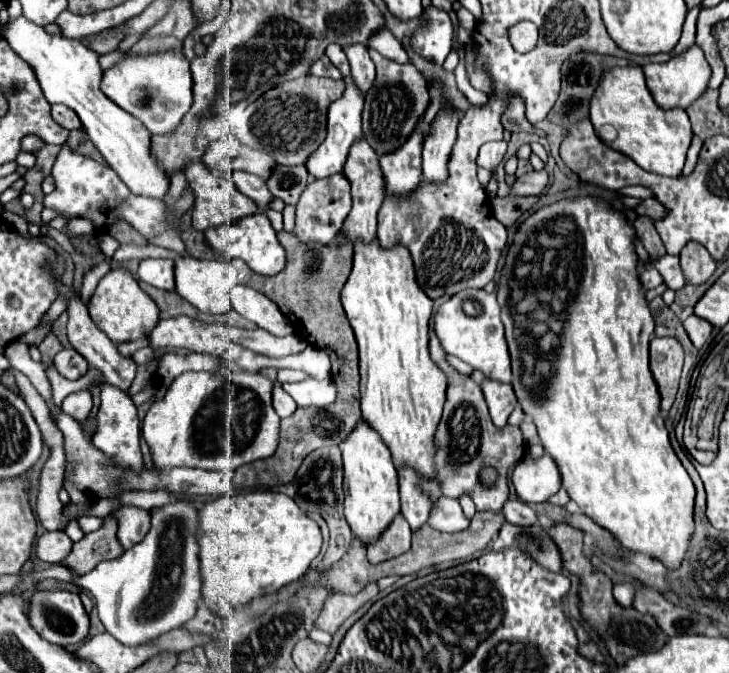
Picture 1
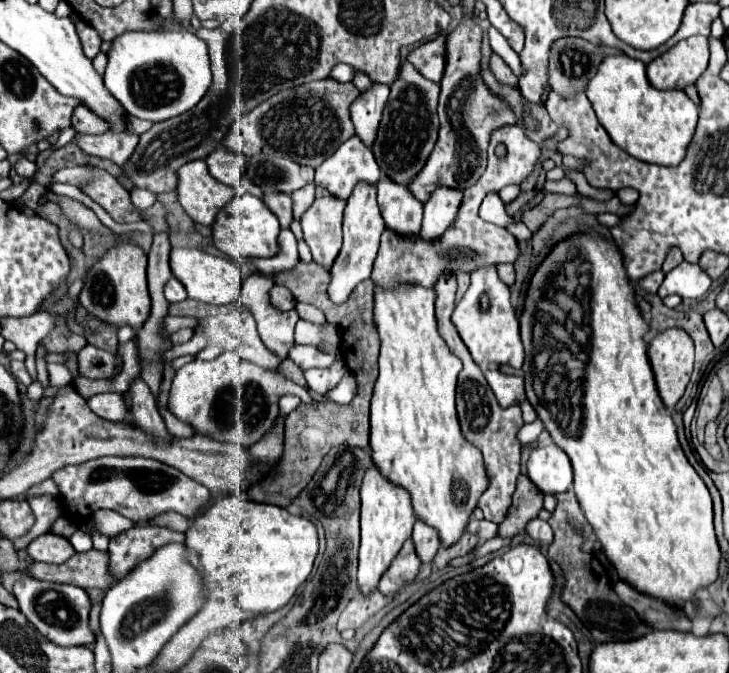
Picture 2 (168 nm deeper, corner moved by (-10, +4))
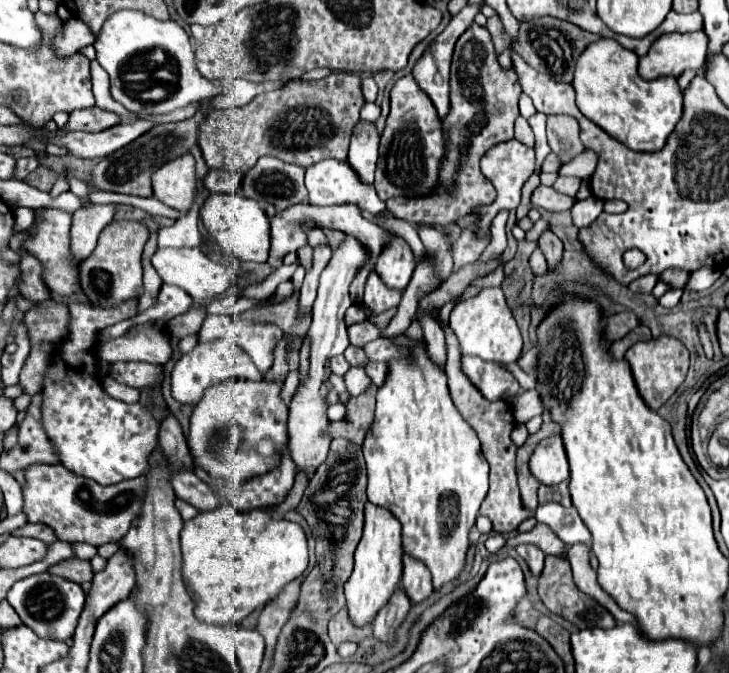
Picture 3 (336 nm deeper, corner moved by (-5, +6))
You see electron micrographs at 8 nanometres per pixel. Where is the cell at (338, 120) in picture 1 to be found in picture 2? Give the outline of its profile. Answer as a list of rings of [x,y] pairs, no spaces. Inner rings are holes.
[[[349,137],[329,159],[325,159],[317,169],[315,169],[315,185],[327,189],[331,195],[339,195],[343,199],[347,199],[353,191],[353,187],[357,185],[357,181],[371,181],[377,183],[379,181],[379,165],[373,157],[373,151],[357,137]]]

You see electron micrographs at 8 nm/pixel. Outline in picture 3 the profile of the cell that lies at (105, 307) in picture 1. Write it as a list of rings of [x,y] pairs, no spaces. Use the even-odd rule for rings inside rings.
[[[112,221],[108,223],[100,237],[98,245],[88,259],[80,265],[80,283],[88,301],[94,301],[104,307],[126,299],[138,299],[144,291],[142,287],[142,251],[148,241],[148,229],[140,221]]]

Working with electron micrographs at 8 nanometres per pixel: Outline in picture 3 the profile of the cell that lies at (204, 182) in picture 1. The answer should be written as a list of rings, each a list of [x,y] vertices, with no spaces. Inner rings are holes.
[[[186,153],[158,167],[152,175],[152,191],[164,205],[178,211],[190,211],[196,195],[194,157]]]

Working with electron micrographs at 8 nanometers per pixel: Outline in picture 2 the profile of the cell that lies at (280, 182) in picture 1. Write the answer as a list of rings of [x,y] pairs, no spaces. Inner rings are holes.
[[[311,183],[293,191],[291,199],[293,199],[293,215],[295,219],[301,219],[301,213],[307,209],[307,205],[311,205],[311,199],[315,199],[315,185]]]

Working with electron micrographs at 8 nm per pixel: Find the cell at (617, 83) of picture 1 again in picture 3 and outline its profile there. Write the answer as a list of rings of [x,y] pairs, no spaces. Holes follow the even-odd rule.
[[[598,39],[582,51],[572,85],[582,115],[634,151],[660,151],[682,115],[678,81],[674,77],[644,81],[638,75],[638,55],[614,39]],[[634,101],[638,101],[638,107],[634,107]]]

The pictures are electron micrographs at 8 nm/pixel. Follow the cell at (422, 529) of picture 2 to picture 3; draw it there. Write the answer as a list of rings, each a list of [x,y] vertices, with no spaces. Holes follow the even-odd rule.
[[[404,555],[404,575],[402,575],[402,589],[412,605],[420,605],[432,593],[430,571],[422,567],[422,563],[414,563],[414,559],[406,559]]]

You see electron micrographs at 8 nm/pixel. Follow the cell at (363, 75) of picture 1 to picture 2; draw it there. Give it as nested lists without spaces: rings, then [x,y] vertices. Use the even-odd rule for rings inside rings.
[[[373,81],[371,87],[361,93],[351,105],[351,121],[355,125],[355,133],[371,145],[375,141],[375,129],[379,125],[379,117],[383,113],[383,105],[389,97],[389,85]]]

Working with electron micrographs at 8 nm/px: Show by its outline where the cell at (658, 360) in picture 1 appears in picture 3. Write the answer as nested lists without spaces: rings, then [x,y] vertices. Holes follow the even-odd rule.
[[[666,335],[652,339],[652,341],[646,341],[646,343],[632,345],[626,351],[624,359],[628,361],[628,365],[632,369],[632,377],[634,377],[634,383],[638,387],[640,397],[644,399],[644,403],[652,411],[658,411],[668,401],[668,397],[682,385],[686,371],[688,371],[688,365],[690,365],[688,349],[678,339],[666,337]]]

